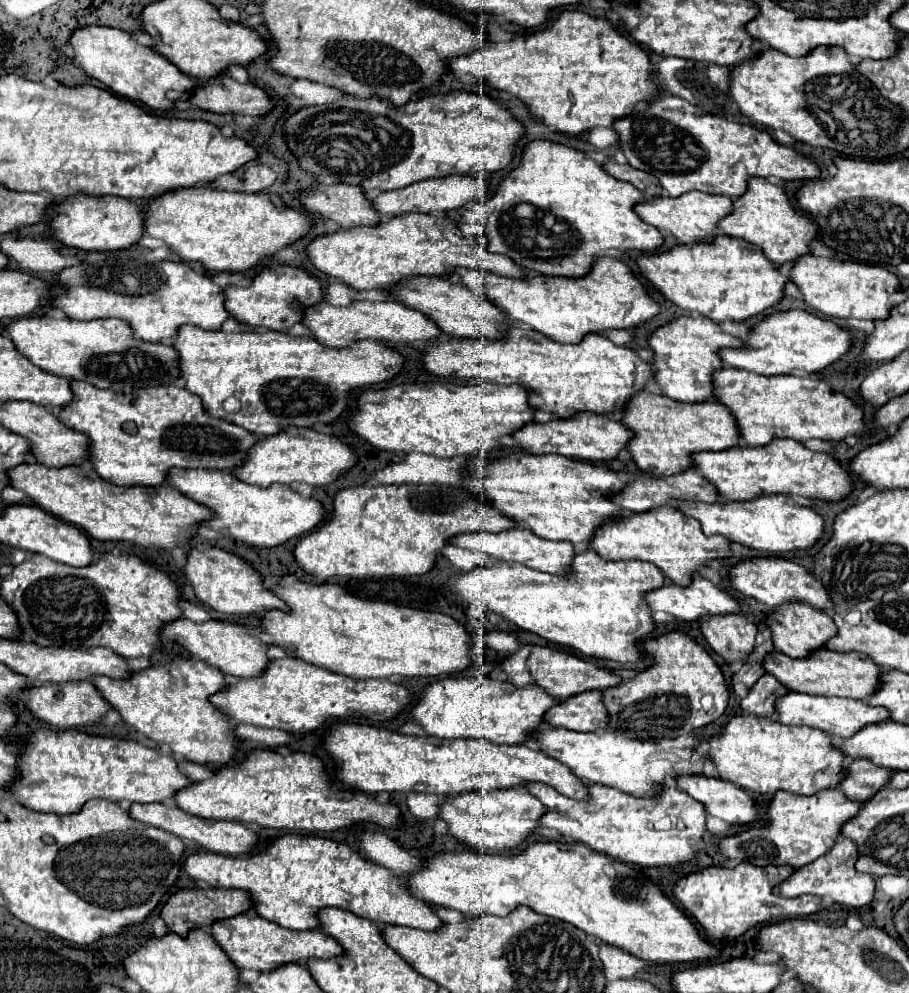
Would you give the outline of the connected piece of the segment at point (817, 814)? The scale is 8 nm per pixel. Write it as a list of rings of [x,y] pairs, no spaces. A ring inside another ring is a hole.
[[[826,789],[818,795],[794,795],[778,791],[768,807],[768,823],[752,825],[748,831],[720,839],[720,849],[728,859],[736,863],[754,863],[754,865],[792,865],[804,867],[810,861],[826,855],[830,847],[840,839],[842,825],[850,821],[852,815],[858,815],[862,801],[848,799],[838,789]]]

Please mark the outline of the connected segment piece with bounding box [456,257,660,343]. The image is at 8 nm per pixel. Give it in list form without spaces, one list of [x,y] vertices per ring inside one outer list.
[[[598,257],[590,275],[582,279],[544,277],[510,279],[500,275],[486,275],[478,269],[460,269],[456,279],[472,291],[486,293],[498,307],[504,307],[508,319],[516,325],[544,333],[558,343],[580,343],[588,333],[602,333],[606,329],[638,327],[660,313],[660,305],[648,295],[646,287],[636,279],[630,267],[612,257]]]

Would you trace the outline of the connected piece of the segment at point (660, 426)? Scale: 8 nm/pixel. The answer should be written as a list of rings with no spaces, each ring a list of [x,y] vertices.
[[[642,391],[628,401],[622,421],[630,431],[636,433],[634,441],[628,443],[628,451],[632,453],[636,465],[654,477],[678,475],[678,471],[692,469],[694,453],[726,451],[740,445],[736,419],[732,417],[732,411],[718,401],[682,403],[666,395]]]

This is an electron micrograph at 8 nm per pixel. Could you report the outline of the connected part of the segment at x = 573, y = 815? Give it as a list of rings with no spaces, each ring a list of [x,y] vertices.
[[[528,783],[526,789],[548,807],[548,813],[540,819],[542,827],[556,829],[564,837],[572,837],[624,863],[642,867],[674,867],[688,863],[700,853],[700,847],[692,841],[702,841],[708,831],[702,803],[676,787],[666,787],[656,799],[638,799],[612,787],[590,785],[590,801],[568,799],[544,783]]]

